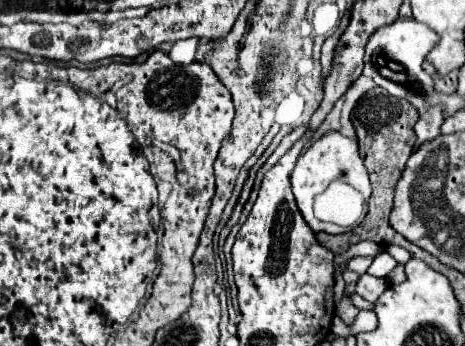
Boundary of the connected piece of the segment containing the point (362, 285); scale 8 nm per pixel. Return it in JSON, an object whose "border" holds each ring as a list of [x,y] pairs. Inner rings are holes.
{"border":[[[363,274],[359,280],[357,280],[357,286],[355,286],[355,292],[365,298],[367,302],[375,302],[379,298],[379,294],[387,288],[387,280],[385,278],[375,278],[375,276],[369,276],[369,274]]]}

